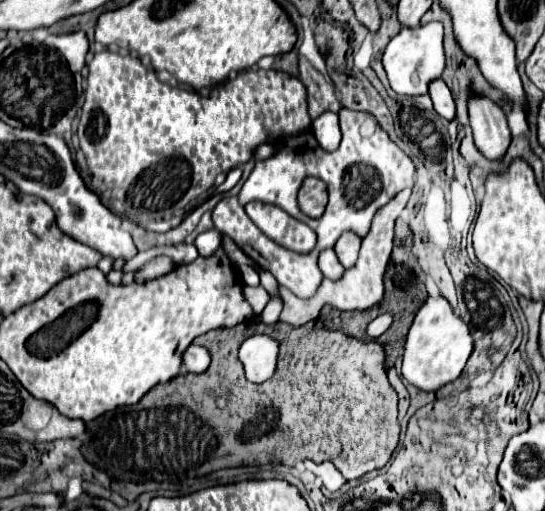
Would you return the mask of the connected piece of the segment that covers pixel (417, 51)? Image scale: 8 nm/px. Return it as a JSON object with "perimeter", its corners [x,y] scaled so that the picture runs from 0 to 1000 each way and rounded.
{"perimeter":[[[793,41],[771,53],[738,53],[738,61],[712,84],[701,123],[716,155],[716,170],[730,186],[782,186],[785,182],[785,162],[804,155],[815,135],[815,92],[811,92],[811,72],[815,57],[811,45]]]}

